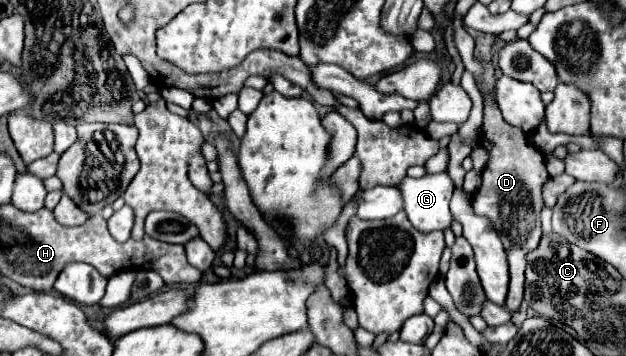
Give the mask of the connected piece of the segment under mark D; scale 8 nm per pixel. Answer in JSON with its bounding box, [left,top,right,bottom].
[473,102,549,312]

